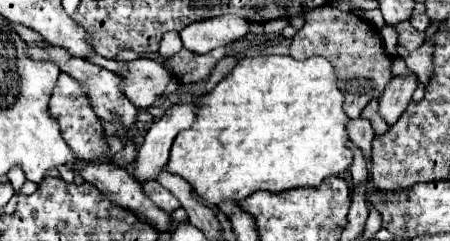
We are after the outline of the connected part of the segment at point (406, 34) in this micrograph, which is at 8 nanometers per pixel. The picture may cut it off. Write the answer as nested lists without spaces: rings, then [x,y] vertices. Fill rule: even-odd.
[[[406,20],[406,22],[400,22],[400,24],[394,26],[394,28],[396,28],[396,32],[398,32],[398,44],[404,46],[406,50],[416,50],[416,48],[420,48],[420,46],[424,44],[424,40],[426,40],[426,36],[424,36],[422,32],[414,30],[408,20]]]

